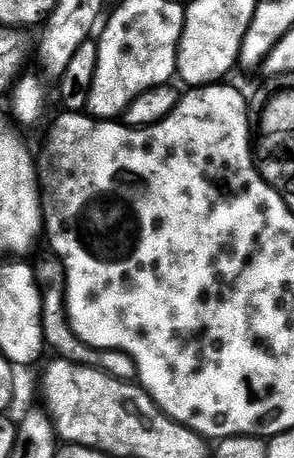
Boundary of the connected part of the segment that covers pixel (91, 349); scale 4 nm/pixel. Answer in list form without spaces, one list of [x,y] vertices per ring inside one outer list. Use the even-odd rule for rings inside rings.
[[[44,252],[36,262],[33,262],[35,282],[39,285],[39,295],[43,305],[43,341],[46,349],[51,350],[52,355],[58,356],[64,362],[75,362],[78,366],[92,366],[95,370],[101,370],[105,374],[111,374],[122,382],[134,383],[137,378],[135,361],[128,354],[119,354],[119,362],[107,362],[108,351],[98,350],[95,346],[85,344],[75,335],[75,329],[71,327],[71,319],[67,317],[67,273],[65,264],[53,253]]]

